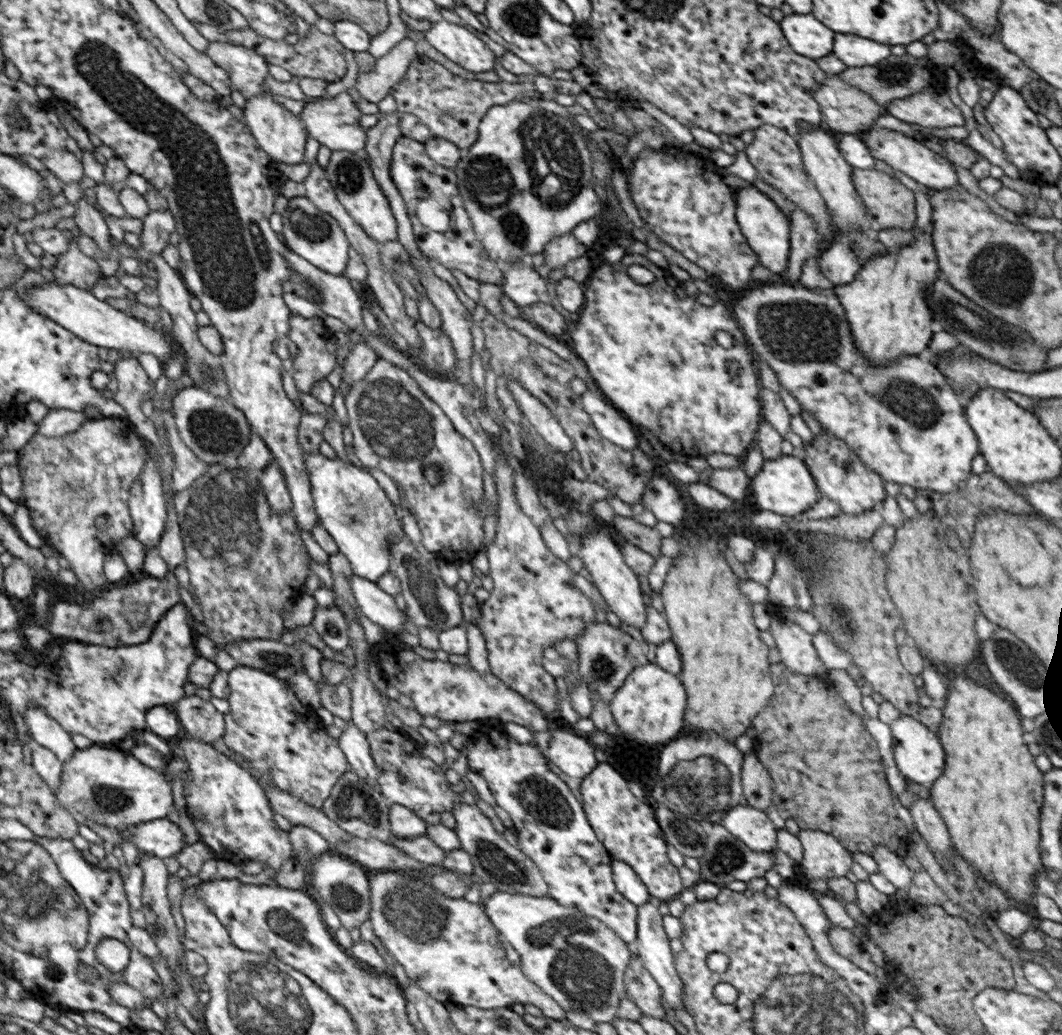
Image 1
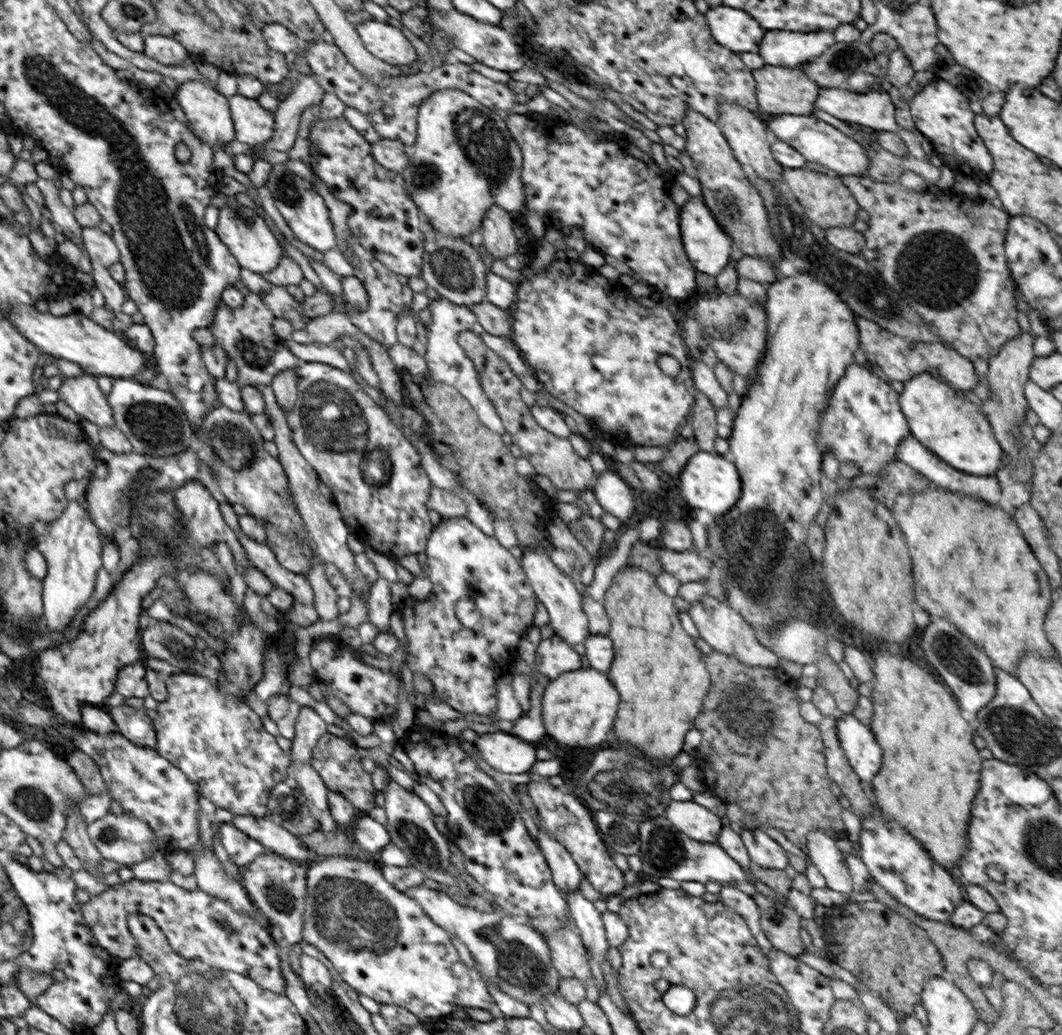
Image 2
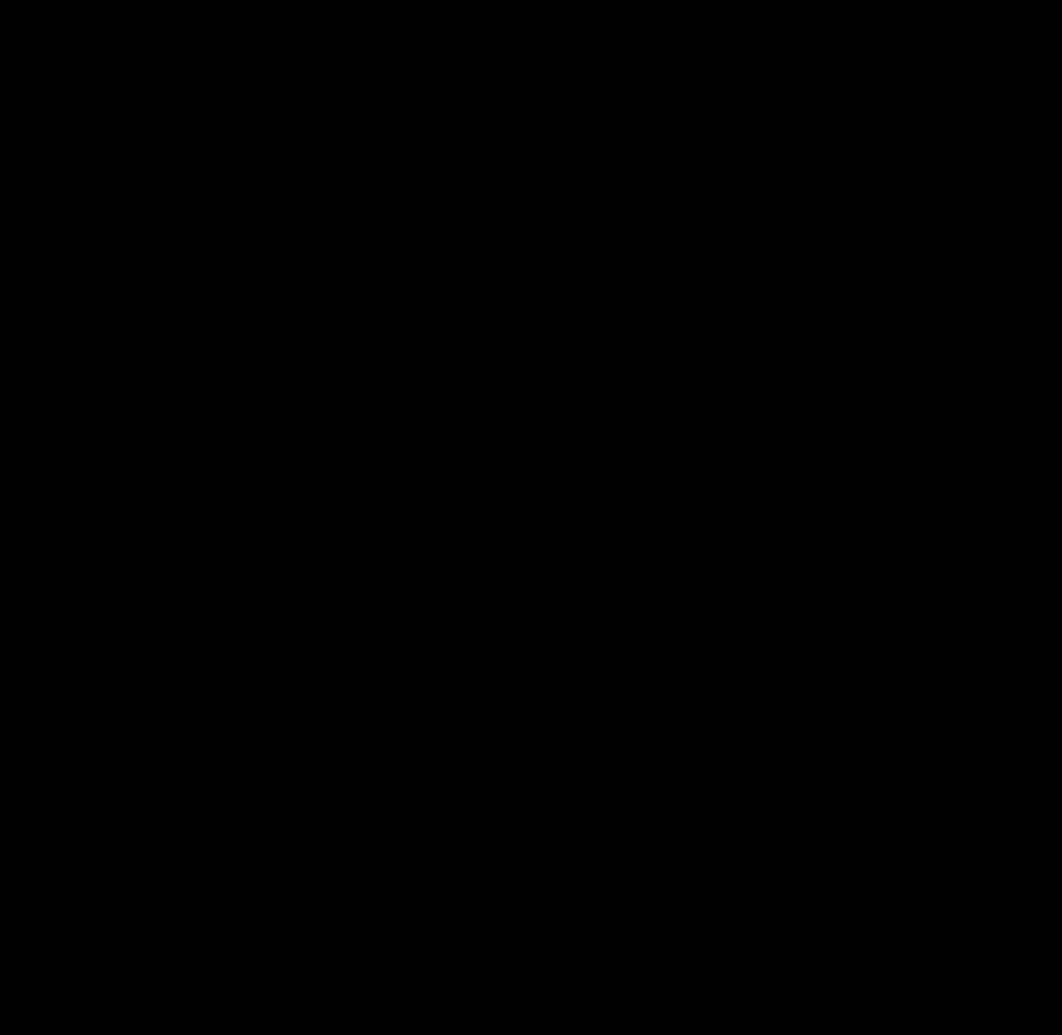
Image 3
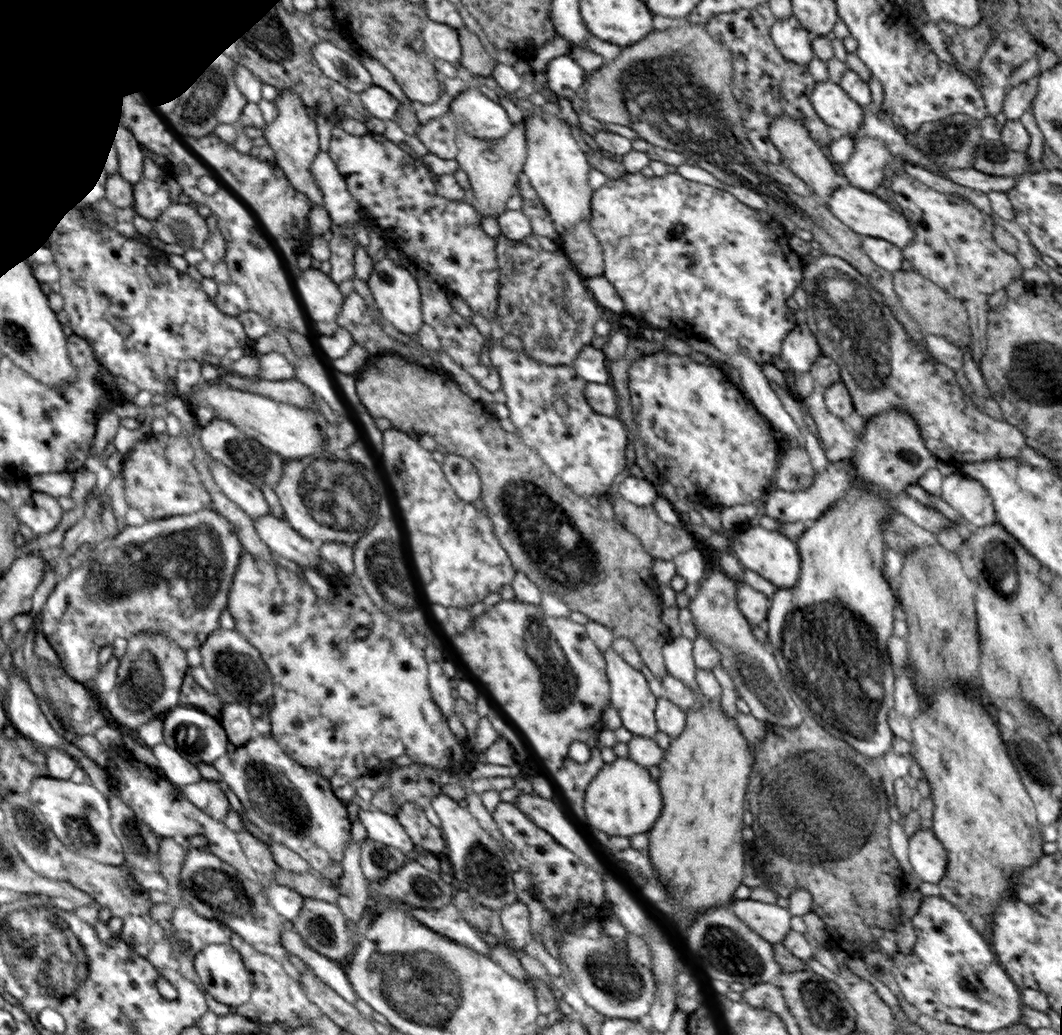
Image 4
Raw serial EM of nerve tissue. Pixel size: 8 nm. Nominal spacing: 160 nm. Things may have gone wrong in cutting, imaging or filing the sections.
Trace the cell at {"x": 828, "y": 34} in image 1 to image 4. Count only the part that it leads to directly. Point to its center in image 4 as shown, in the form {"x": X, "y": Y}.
{"x": 831, "y": 103}

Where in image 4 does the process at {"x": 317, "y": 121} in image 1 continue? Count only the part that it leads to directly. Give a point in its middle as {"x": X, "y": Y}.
{"x": 345, "y": 209}

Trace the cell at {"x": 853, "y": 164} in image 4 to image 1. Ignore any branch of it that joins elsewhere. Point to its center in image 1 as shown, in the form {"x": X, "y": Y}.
{"x": 854, "y": 51}

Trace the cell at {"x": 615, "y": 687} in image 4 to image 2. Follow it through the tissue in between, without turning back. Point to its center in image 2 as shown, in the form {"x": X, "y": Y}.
{"x": 555, "y": 589}

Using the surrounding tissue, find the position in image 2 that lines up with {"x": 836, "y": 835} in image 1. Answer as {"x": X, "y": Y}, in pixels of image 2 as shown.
{"x": 779, "y": 832}

